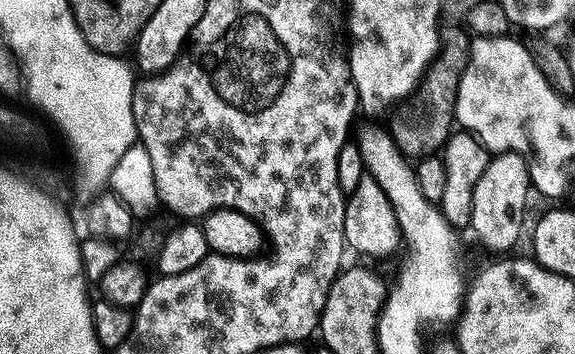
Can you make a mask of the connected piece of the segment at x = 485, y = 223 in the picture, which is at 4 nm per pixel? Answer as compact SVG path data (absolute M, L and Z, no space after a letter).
M500 152L492 155L491 161L485 166L485 174L481 174L481 179L477 181L477 190L473 190L473 214L471 215L471 223L469 225L470 231L475 231L475 236L488 248L491 252L499 252L495 254L507 254L511 247L519 240L519 235L523 232L523 211L527 208L527 188L532 187L531 175L527 173L527 161L522 156L518 156L515 152Z

